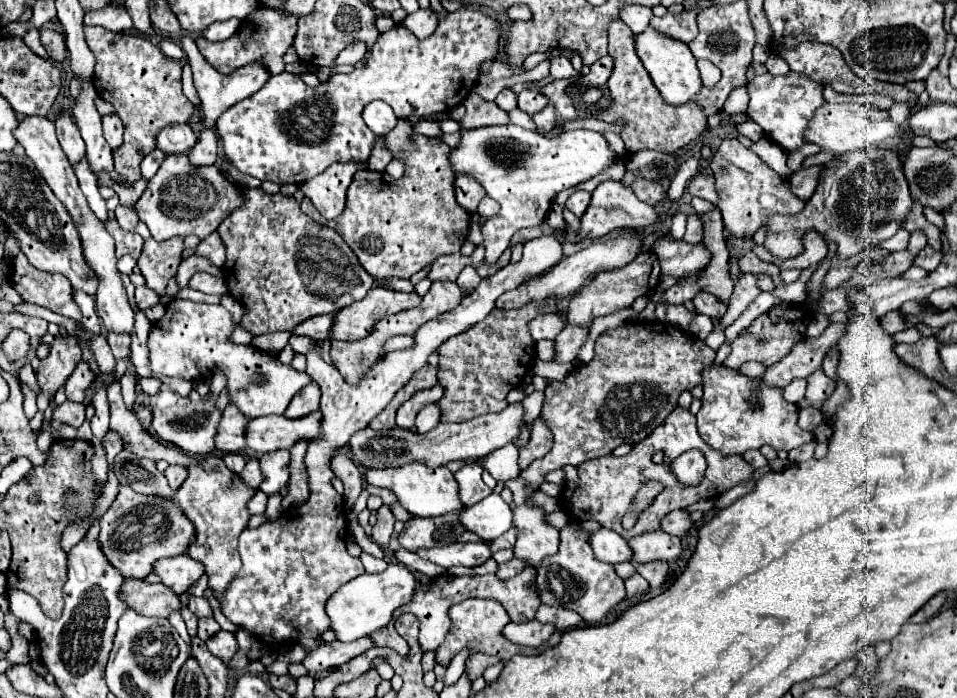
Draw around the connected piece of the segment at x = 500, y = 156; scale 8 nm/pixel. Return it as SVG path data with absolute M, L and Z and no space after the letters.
M489 126L489 128L477 128L477 130L467 130L461 136L461 144L451 150L451 166L455 172L467 172L477 182L485 188L485 192L495 198L501 204L501 212L497 214L497 220L491 222L491 226L481 226L483 232L483 246L485 246L485 262L493 264L503 250L507 248L511 236L521 230L521 228L531 228L539 226L545 220L547 210L551 208L551 202L557 192L567 190L571 186L577 186L595 174L599 174L603 168L607 168L613 162L613 152L607 148L605 138L599 132L593 130L567 130L557 136L539 136L531 130L525 130L521 126Z

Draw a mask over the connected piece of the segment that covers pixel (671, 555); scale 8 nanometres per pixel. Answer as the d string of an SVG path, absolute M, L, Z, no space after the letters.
M647 532L631 538L633 560L635 562L651 562L651 560L675 560L681 554L681 540L677 536L669 536L665 532Z

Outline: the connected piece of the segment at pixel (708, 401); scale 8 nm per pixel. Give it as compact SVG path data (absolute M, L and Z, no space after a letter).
M711 364L711 368L703 372L703 390L705 394L701 398L701 410L697 412L697 430L699 430L699 436L711 448L723 454L743 454L751 448L761 448L763 444L769 444L775 450L789 452L801 444L813 442L813 434L809 434L807 430L801 430L797 424L799 408L795 404L785 402L779 388L767 388L761 382L757 382L757 378L745 378L737 370L731 370L725 366L715 368L715 364Z

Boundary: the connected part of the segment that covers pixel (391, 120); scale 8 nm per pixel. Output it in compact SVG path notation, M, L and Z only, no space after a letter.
M375 100L375 102L369 102L363 110L363 120L365 124L377 134L377 136L385 136L389 134L395 124L397 124L397 118L391 110L389 104L381 102L381 100Z

